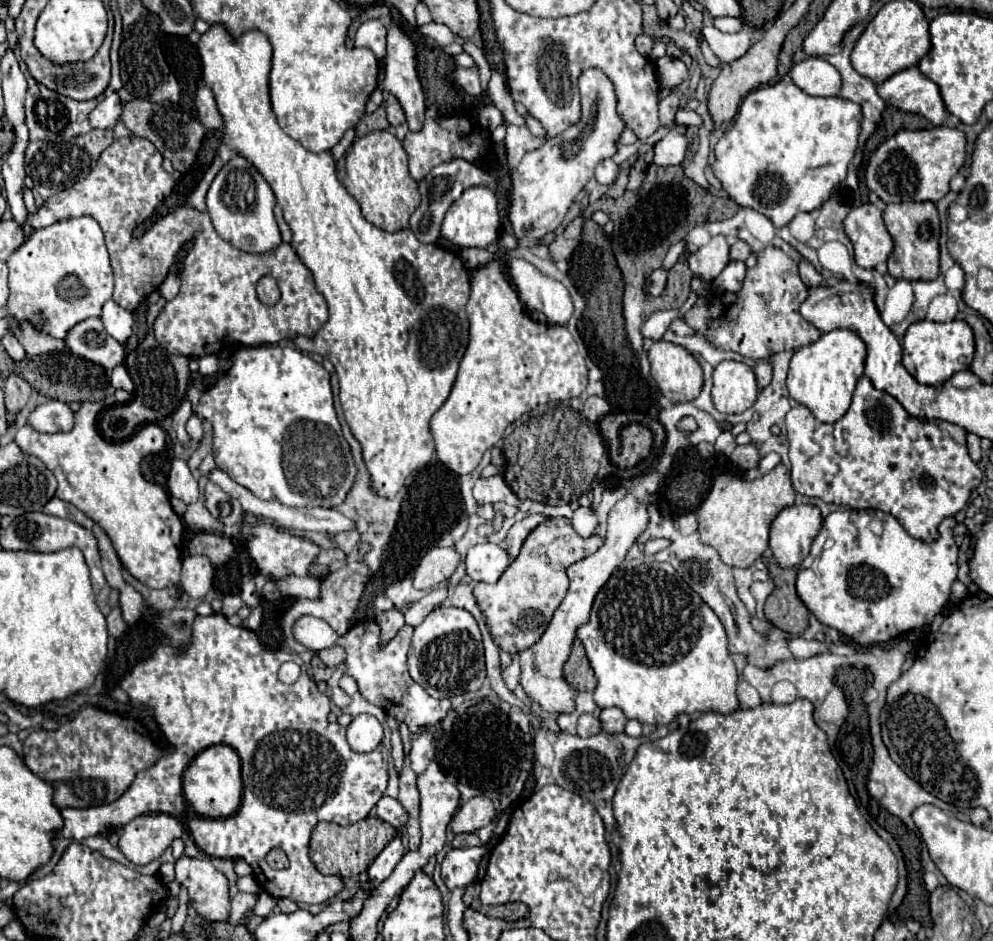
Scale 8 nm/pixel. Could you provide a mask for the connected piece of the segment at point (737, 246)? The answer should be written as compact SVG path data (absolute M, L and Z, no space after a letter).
M737 239L737 241L733 243L733 247L731 247L731 261L745 261L749 255L751 255L749 247L747 247L743 241Z

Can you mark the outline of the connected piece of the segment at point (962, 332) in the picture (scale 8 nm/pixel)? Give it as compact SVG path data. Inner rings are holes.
M959 319L949 323L917 321L907 329L903 339L903 365L919 383L941 385L941 381L947 381L953 373L969 369L973 351L975 351L973 331L965 321Z

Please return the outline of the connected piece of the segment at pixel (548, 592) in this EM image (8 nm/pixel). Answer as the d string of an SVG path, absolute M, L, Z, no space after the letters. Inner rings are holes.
M547 517L523 543L521 547L521 553L517 555L517 559L505 569L505 573L501 575L501 579L493 585L489 583L477 583L473 587L473 595L477 599L477 605L481 609L481 613L485 615L485 621L487 621L487 627L493 635L493 641L497 647L501 647L503 651L515 655L515 653L521 653L525 649L529 649L531 645L535 645L539 641L539 637L545 633L545 625L549 625L555 609L561 605L565 593L567 593L567 587L569 587L569 579L565 575L565 567L585 559L587 555L595 553L599 547L603 545L603 539L599 535L593 535L593 537L579 537L571 525L569 519L563 519L563 517Z

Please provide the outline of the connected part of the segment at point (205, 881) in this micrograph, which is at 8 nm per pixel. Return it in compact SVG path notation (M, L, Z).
M183 855L175 863L175 873L177 881L189 891L189 903L199 915L213 921L227 921L229 885L209 859Z

